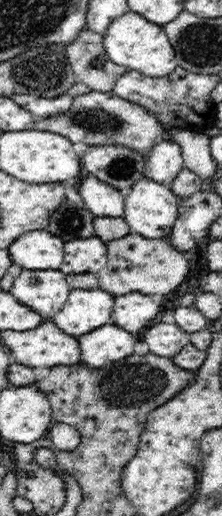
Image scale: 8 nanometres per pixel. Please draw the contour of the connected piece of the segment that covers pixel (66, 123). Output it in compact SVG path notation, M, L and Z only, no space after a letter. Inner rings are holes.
M91 90L89 93L73 97L71 107L55 117L37 118L33 127L39 131L50 131L63 135L72 143L85 143L85 145L104 145L114 143L123 147L130 147L138 151L145 158L149 156L149 149L162 138L167 137L167 132L159 118L141 105L131 103L111 92L98 92Z

